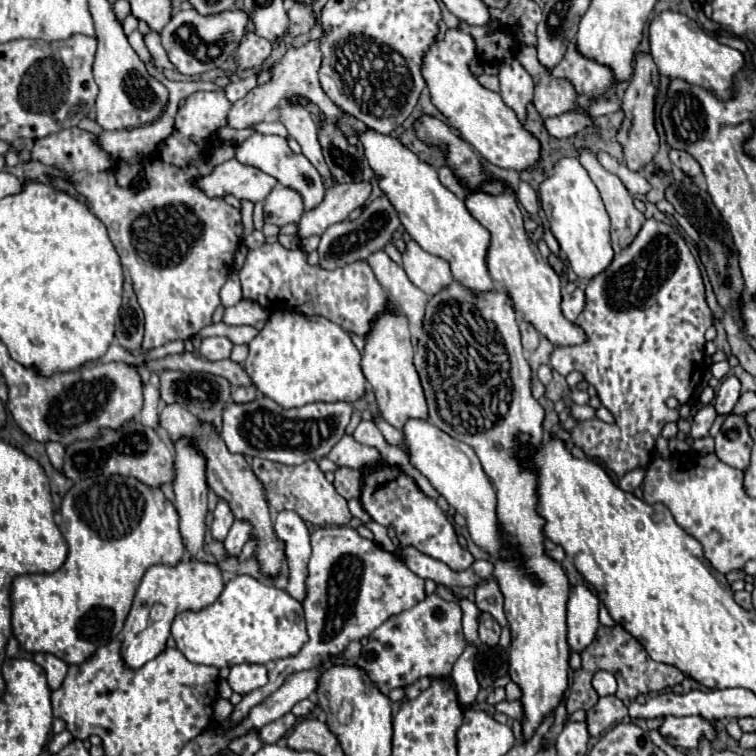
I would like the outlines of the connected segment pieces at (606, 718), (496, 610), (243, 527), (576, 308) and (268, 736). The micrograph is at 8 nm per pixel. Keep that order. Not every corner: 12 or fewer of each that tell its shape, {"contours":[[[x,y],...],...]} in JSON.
{"contours":[[[617,696],[599,698],[587,710],[589,734],[599,738],[627,718]],[[495,580],[475,588],[475,604],[507,626],[503,594]],[[235,520],[225,550],[231,556],[241,552],[251,538],[249,520]],[[577,288],[563,296],[563,314],[569,320],[585,308],[585,292]],[[295,714],[265,724],[259,736],[265,744],[275,744],[297,722]]]}

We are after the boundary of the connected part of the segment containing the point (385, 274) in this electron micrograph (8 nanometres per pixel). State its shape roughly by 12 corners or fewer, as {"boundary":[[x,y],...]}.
{"boundary":[[385,250],[367,258],[409,324],[421,326],[429,296]]}

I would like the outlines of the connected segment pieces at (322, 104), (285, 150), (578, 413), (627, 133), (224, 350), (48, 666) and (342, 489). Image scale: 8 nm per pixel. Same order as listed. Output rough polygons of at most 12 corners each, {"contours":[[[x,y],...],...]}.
{"contours":[[[319,40],[289,48],[269,82],[229,112],[231,128],[251,128],[279,100],[305,96],[329,122],[339,110],[321,90]],[[253,134],[237,160],[261,168],[303,196],[325,196],[319,172],[281,136]],[[571,404],[571,412],[577,420],[595,418],[595,408]],[[637,54],[617,140],[627,166],[643,170],[659,150],[659,70]],[[221,336],[203,338],[199,352],[207,360],[225,360],[233,342]],[[35,654],[45,670],[47,684],[57,690],[63,684],[67,664],[53,654]],[[335,470],[335,490],[351,500],[361,496],[357,470]]]}

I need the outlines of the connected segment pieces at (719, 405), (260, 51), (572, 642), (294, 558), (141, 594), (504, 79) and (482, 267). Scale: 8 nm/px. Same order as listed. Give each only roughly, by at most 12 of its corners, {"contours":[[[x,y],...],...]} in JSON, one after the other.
{"contours":[[[727,376],[713,402],[719,414],[729,414],[739,400],[741,382]],[[245,34],[235,58],[239,68],[263,64],[271,42]],[[587,586],[571,590],[567,644],[581,654],[599,628],[601,600]],[[279,512],[273,530],[285,544],[287,594],[303,602],[309,530],[295,512]],[[213,562],[151,566],[121,632],[129,668],[165,650],[177,612],[223,592]],[[511,56],[499,64],[503,102],[525,120],[531,76]],[[367,130],[365,158],[401,224],[453,278],[495,290],[491,234],[437,170]]]}

